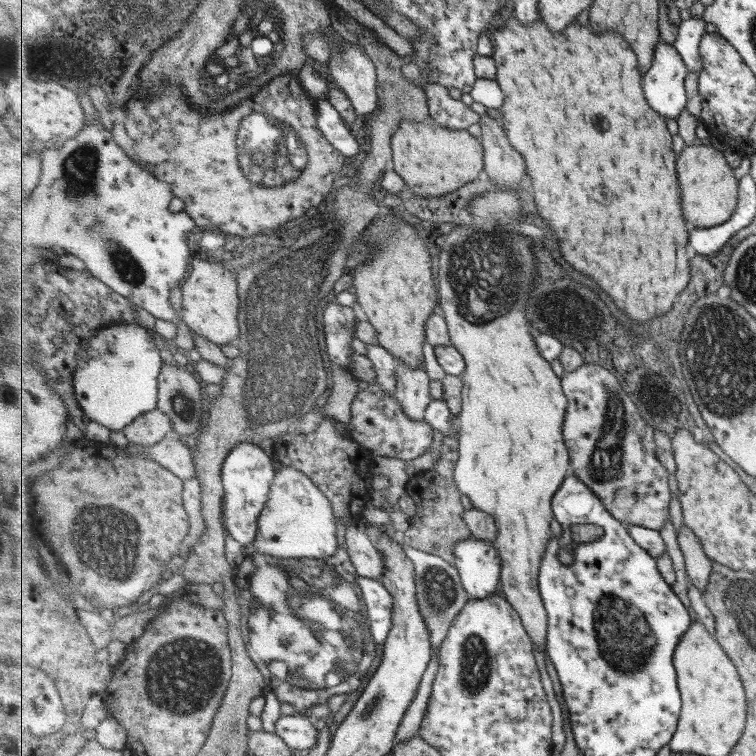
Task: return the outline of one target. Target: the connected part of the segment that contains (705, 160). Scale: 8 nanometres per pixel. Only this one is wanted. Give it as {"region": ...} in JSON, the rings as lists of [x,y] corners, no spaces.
{"region":[[[708,143],[685,146],[678,156],[677,168],[682,187],[682,209],[687,214],[689,225],[713,228],[729,221],[738,208],[739,180],[734,168],[725,160],[723,151],[716,150]]]}

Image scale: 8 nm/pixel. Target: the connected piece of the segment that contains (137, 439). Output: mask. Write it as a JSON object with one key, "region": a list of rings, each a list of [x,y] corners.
{"region":[[[157,408],[150,413],[142,414],[141,417],[127,426],[123,432],[129,443],[151,446],[161,442],[174,430],[171,417]]]}

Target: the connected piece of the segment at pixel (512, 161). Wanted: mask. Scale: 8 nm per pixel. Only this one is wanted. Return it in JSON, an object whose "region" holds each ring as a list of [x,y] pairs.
{"region":[[[489,114],[482,116],[485,174],[497,188],[517,188],[527,176],[525,158],[511,144],[506,128]]]}

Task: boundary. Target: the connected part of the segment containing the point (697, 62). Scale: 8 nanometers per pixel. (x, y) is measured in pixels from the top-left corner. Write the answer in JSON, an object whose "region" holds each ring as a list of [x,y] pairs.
{"region":[[[692,16],[689,20],[683,21],[679,29],[679,37],[673,44],[675,50],[681,54],[691,73],[702,72],[702,57],[700,45],[705,37],[705,20],[700,16]]]}

